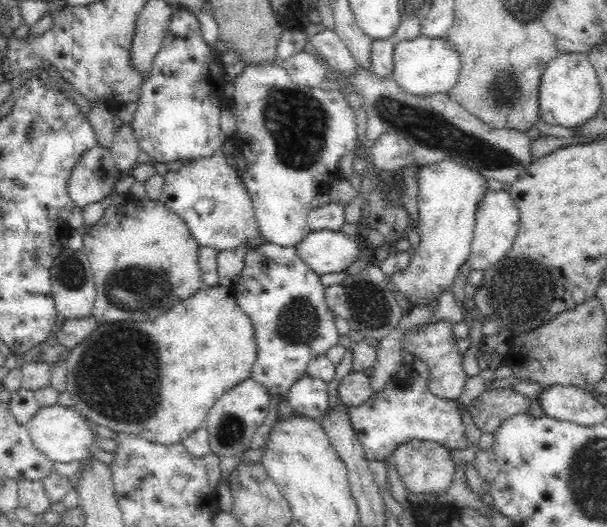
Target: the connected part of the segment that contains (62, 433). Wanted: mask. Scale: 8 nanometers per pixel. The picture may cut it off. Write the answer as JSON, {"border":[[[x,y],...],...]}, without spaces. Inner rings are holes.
{"border":[[[58,402],[55,405],[40,407],[26,426],[33,445],[52,462],[81,461],[89,457],[91,444],[95,441],[93,424],[75,408],[63,406]]]}

